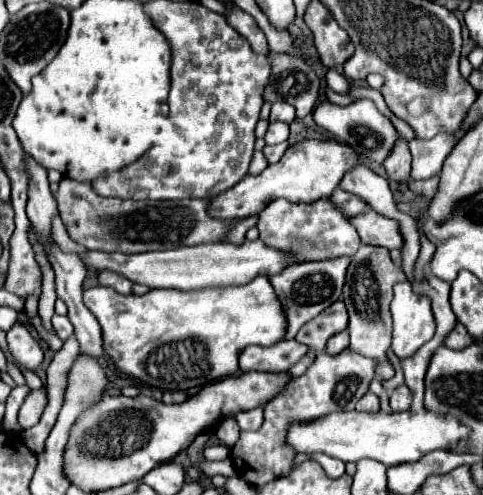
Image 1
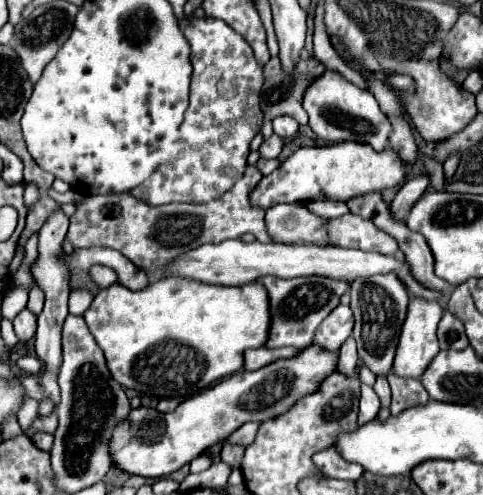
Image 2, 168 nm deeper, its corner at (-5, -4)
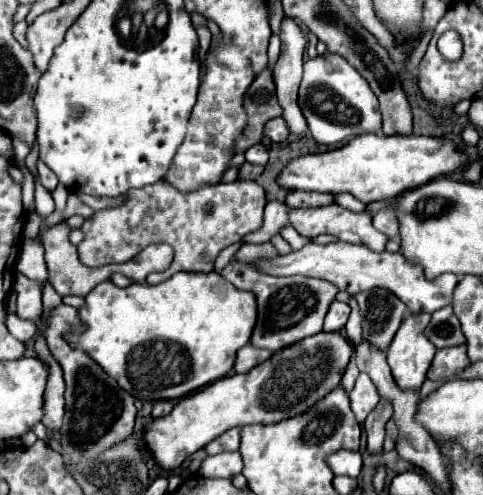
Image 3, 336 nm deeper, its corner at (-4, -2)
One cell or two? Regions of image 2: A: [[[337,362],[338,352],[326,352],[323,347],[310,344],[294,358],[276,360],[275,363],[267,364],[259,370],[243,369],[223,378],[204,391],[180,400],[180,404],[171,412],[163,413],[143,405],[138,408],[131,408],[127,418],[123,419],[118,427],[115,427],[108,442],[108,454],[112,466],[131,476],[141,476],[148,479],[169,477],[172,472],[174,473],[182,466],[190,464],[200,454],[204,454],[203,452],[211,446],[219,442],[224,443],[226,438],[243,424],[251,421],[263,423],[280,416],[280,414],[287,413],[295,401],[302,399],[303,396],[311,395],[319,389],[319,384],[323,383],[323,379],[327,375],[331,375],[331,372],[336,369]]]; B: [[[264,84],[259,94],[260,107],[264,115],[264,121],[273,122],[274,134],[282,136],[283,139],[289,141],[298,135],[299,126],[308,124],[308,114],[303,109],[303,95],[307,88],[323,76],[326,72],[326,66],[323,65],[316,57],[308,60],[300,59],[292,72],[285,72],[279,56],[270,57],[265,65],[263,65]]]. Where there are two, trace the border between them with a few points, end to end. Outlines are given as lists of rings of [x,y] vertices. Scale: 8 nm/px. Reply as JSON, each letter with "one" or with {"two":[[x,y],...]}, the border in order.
{"A":"one","B":{"two":[[272,121],[275,117],[286,114],[290,115],[300,125]]}}

